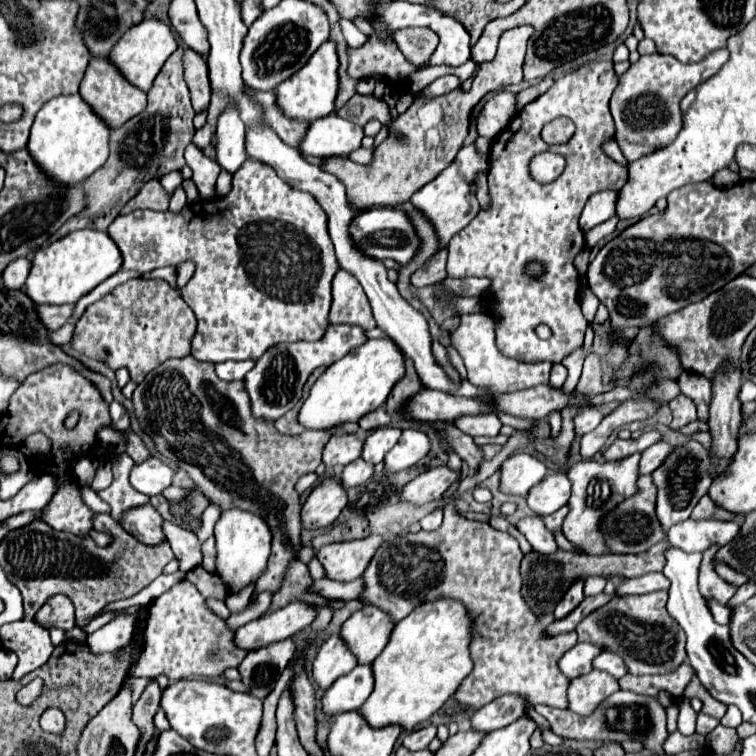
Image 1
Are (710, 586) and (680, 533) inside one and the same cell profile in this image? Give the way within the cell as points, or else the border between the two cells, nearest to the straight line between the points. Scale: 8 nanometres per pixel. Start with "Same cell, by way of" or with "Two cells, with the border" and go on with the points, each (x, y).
Two cells, with the border (702, 553), (713, 544), (720, 544), (720, 547)

